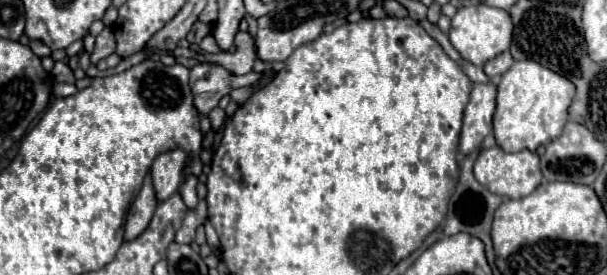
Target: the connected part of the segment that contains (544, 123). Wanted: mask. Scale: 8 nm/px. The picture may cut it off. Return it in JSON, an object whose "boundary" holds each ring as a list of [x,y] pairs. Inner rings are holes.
{"boundary":[[[515,61],[497,85],[497,107],[493,115],[493,135],[497,145],[507,153],[523,149],[535,151],[539,145],[555,141],[567,123],[567,107],[571,105],[575,87],[569,79],[545,69],[535,61]]]}

